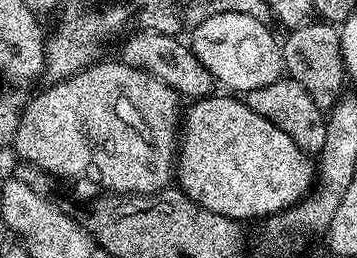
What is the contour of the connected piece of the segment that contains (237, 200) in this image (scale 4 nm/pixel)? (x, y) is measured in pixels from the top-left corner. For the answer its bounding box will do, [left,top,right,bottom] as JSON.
[174,96,318,220]

